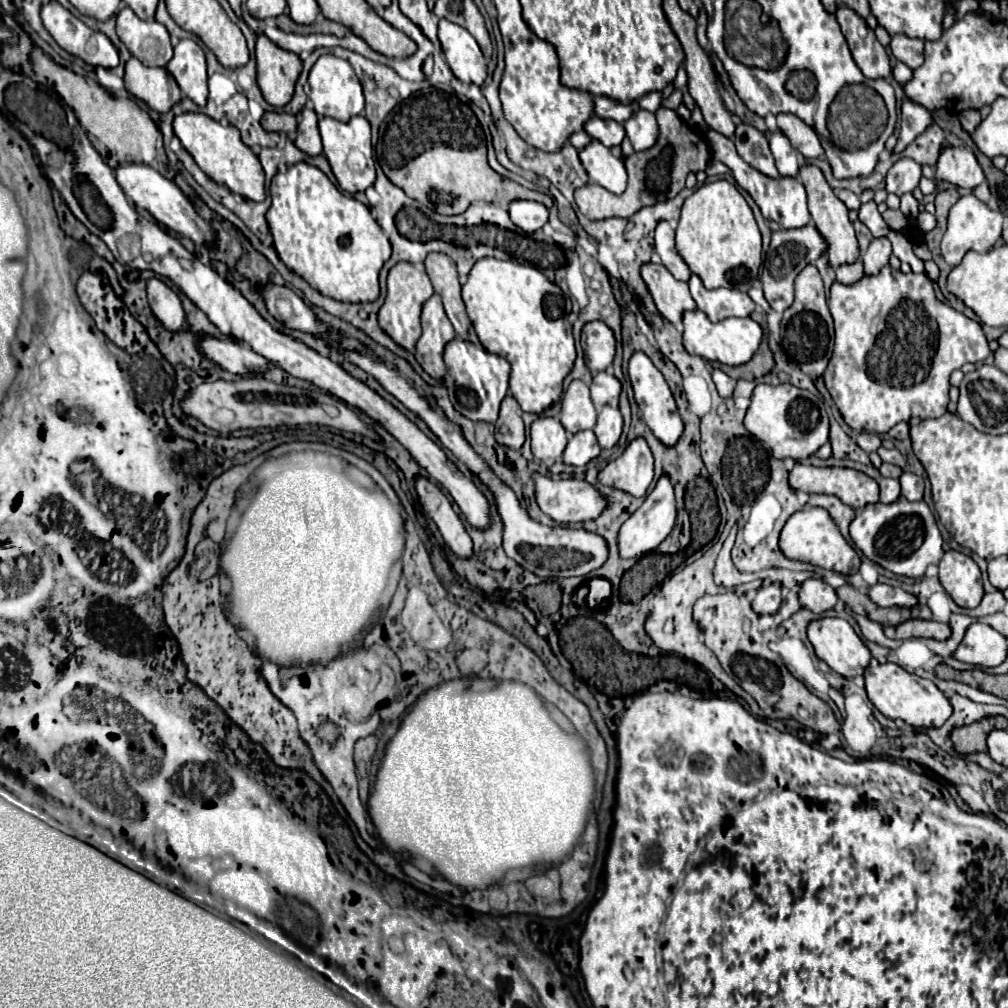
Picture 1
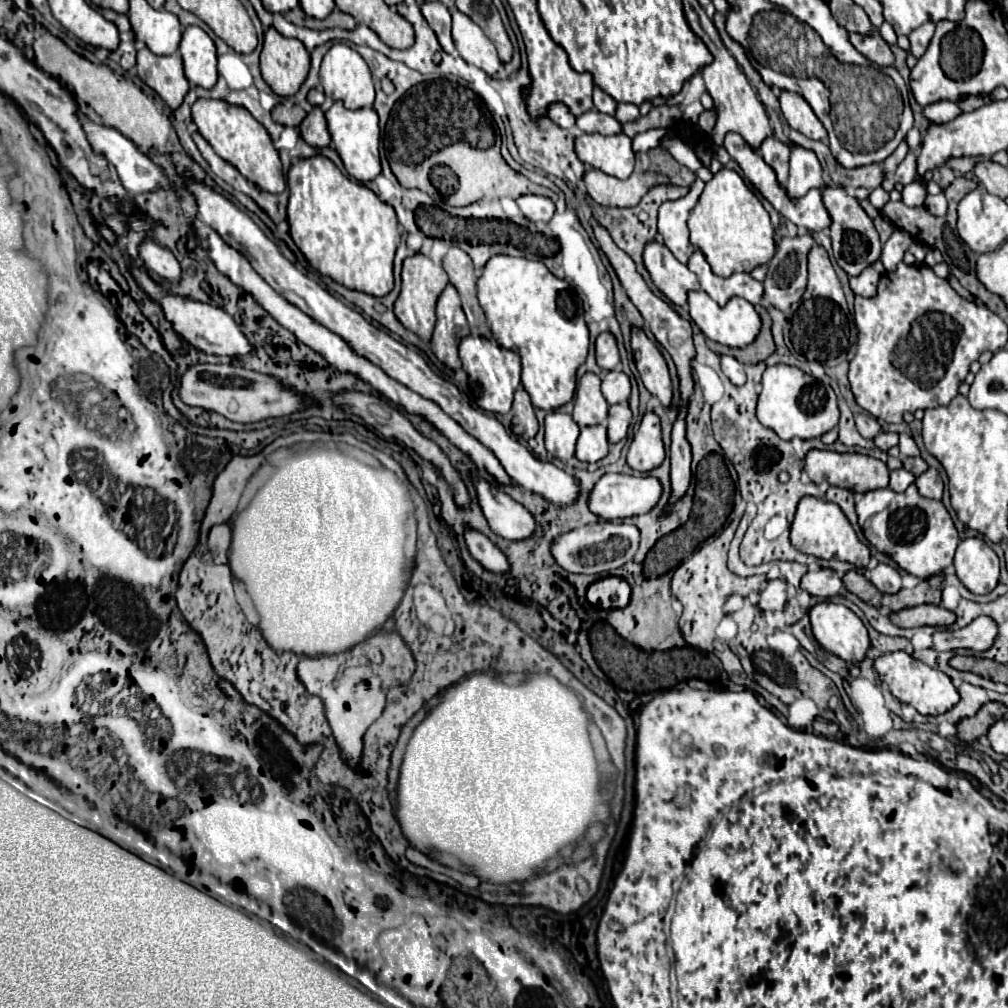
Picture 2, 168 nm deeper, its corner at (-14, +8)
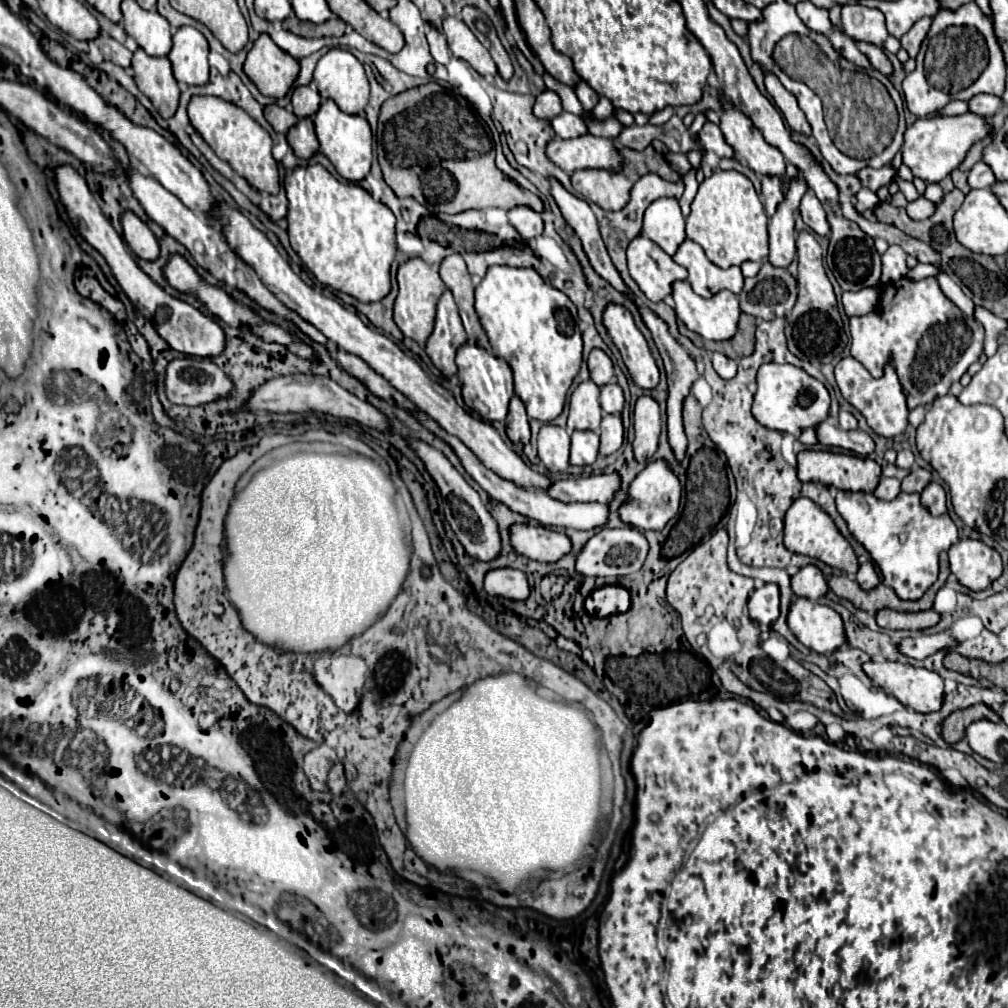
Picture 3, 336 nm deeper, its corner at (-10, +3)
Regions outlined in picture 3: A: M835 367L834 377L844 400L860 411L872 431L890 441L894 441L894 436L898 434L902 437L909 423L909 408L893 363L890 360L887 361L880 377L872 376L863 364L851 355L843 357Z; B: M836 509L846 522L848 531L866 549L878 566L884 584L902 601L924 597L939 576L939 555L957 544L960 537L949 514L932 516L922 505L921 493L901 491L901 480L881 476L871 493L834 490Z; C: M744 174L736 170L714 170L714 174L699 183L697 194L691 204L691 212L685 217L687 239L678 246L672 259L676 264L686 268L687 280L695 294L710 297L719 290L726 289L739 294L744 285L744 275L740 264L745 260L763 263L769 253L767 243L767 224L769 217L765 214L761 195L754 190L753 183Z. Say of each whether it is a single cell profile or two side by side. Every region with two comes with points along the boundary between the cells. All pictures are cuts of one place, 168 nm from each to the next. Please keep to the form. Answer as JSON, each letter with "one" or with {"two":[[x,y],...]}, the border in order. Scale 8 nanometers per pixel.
{"A":"one","B":{"two":[[900,490],[889,500],[878,498],[871,493]]},"C":{"two":[[687,239],[697,243],[705,255],[720,267],[725,268],[729,265],[739,266]]}}

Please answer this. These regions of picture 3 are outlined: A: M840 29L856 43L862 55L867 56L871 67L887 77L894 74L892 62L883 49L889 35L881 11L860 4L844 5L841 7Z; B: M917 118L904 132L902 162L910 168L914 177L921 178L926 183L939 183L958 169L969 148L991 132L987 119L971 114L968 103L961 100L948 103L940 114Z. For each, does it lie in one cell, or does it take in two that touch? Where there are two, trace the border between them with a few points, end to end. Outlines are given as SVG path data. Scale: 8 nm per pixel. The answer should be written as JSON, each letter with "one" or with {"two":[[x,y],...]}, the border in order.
{"A":{"two":[[856,43],[867,42],[882,47]]},"B":{"two":[[968,111],[959,115],[940,114]]}}

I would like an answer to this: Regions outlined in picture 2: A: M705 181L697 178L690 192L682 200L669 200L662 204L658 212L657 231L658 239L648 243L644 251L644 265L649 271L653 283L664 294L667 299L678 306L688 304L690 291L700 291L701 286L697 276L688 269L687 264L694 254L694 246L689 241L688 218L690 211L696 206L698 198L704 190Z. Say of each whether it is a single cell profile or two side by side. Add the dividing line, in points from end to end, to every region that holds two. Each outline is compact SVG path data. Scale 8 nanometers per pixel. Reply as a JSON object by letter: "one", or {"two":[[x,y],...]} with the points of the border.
{"A":{"two":[[659,238],[672,253],[686,265]]}}

